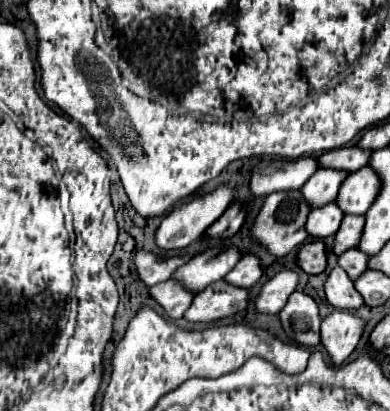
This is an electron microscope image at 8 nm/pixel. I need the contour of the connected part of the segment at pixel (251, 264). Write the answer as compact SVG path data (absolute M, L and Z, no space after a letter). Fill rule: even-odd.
M246 255L242 257L236 267L224 277L226 283L234 285L234 287L242 287L242 289L250 289L262 275L260 269L260 261L254 255Z

